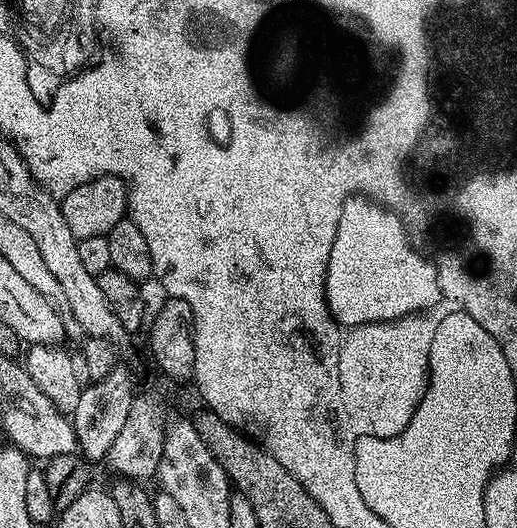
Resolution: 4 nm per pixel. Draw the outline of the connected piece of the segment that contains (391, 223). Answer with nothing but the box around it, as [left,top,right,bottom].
[330,201,436,321]

